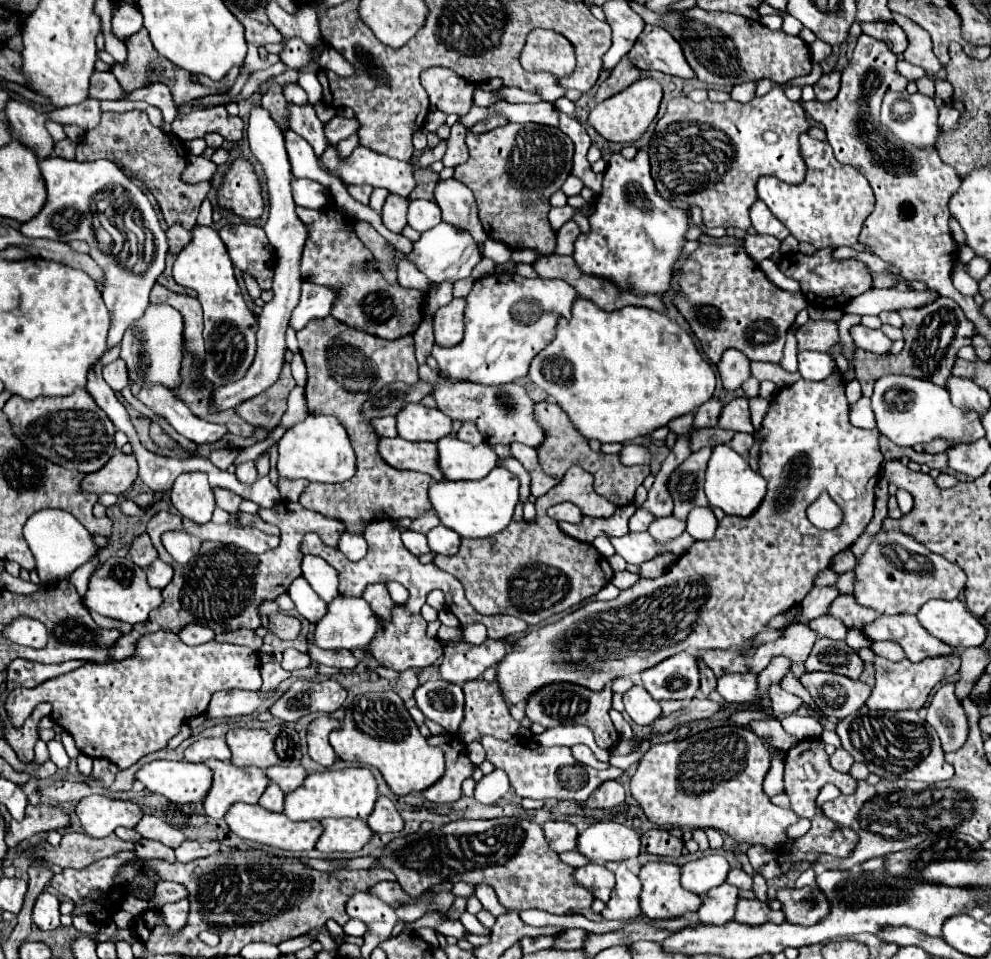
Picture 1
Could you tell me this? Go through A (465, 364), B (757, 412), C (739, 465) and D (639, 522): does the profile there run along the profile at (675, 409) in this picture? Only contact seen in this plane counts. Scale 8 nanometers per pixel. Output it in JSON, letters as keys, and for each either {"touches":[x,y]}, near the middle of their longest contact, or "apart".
{"A":{"touches":[554,335]},"B":"apart","C":"apart","D":"apart"}

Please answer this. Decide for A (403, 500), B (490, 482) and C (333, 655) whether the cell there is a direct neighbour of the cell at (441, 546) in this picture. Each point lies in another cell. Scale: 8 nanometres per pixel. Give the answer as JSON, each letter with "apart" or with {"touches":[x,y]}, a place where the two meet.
{"A":"apart","B":{"touches":[451,529]},"C":"apart"}

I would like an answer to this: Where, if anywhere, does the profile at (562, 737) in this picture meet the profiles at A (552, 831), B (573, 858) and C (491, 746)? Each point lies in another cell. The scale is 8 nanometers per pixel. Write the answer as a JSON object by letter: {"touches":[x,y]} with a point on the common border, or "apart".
{"A":"apart","B":"apart","C":{"touches":[548,746]}}

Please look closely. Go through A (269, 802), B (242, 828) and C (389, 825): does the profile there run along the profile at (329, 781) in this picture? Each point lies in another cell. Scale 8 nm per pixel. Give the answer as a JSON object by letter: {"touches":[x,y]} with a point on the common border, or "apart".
{"A":{"touches":[283,802]},"B":{"touches":[297,820]},"C":{"touches":[373,807]}}

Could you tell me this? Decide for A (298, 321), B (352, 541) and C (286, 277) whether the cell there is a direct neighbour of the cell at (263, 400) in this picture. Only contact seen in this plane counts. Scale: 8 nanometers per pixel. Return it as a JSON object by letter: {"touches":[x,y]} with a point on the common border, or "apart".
{"A":"apart","B":"apart","C":{"touches":[265,390]}}

